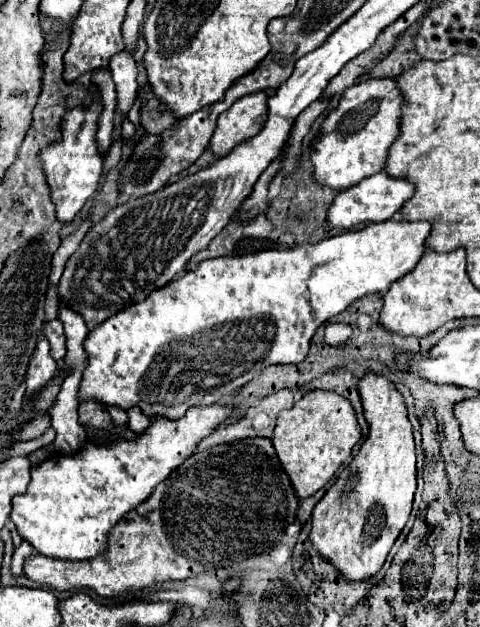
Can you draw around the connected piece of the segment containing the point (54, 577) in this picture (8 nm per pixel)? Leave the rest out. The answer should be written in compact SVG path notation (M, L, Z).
M269 438L233 440L233 442L219 444L219 446L213 446L213 448L207 448L203 452L195 452L193 456L189 456L163 484L159 484L159 488L155 488L155 492L143 504L139 504L139 508L135 508L135 512L131 512L131 516L127 516L127 520L119 522L119 528L115 528L115 536L111 538L111 548L107 548L107 552L103 556L95 556L95 560L53 560L53 558L43 556L43 554L33 554L33 556L27 558L25 566L23 566L23 572L31 580L35 580L37 584L45 584L45 586L49 586L53 590L75 590L75 588L81 586L81 588L95 590L103 598L115 598L119 594L139 592L143 588L157 586L157 584L163 584L163 582L187 580L187 578L193 578L197 574L203 574L203 572L209 572L209 570L217 570L217 568L223 568L223 566L231 566L231 564L243 562L243 560L247 560L251 556L269 552L281 540L281 536L285 534L285 528L295 522L297 508L299 508L299 496L295 494L295 488L293 488L287 472L283 470L281 462L279 462L279 458L275 454L275 448L271 444L271 440Z

